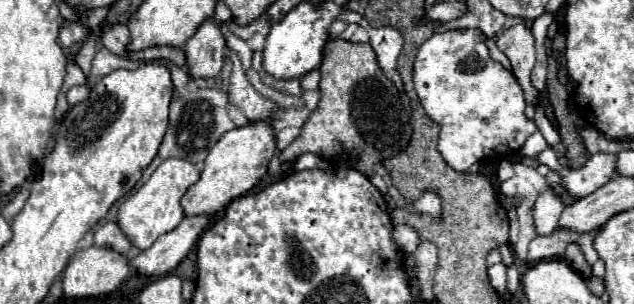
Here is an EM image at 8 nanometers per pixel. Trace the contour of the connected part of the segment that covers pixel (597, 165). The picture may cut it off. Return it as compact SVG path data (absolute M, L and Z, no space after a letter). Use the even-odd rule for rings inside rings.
M548 147L546 151L537 155L536 159L542 165L548 165L554 173L558 173L558 177L562 179L562 187L572 199L580 199L588 193L594 193L598 187L606 185L614 177L616 157L618 155L614 153L596 153L590 155L580 169L572 169L562 165L556 153Z

